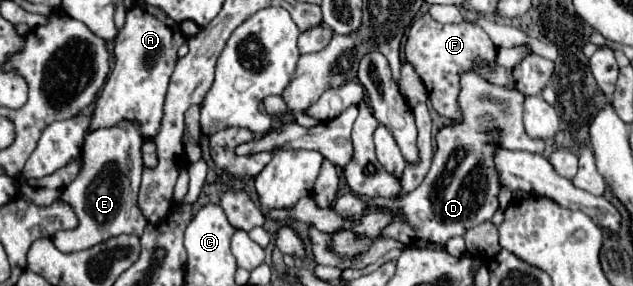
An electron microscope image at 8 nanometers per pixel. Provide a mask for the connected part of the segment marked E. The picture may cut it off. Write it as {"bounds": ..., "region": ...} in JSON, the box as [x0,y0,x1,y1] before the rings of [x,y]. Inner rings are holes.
{"bounds":[52,121,146,253],"region":[[[120,121],[114,127],[94,129],[86,135],[82,151],[82,169],[78,177],[62,191],[62,201],[70,203],[78,215],[78,227],[72,231],[58,231],[52,241],[62,253],[82,251],[98,245],[114,235],[132,233],[142,235],[146,219],[136,205],[142,177],[142,137],[136,121]]]}

